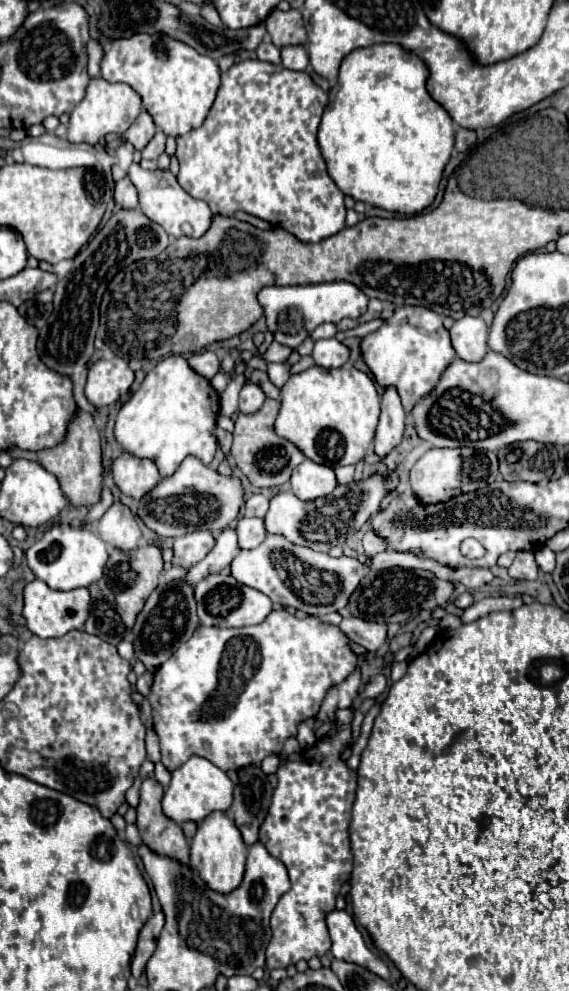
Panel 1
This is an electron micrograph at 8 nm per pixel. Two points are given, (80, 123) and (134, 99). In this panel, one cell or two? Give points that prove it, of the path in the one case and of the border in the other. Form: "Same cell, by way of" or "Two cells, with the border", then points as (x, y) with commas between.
Same cell, by way of (92, 115)

